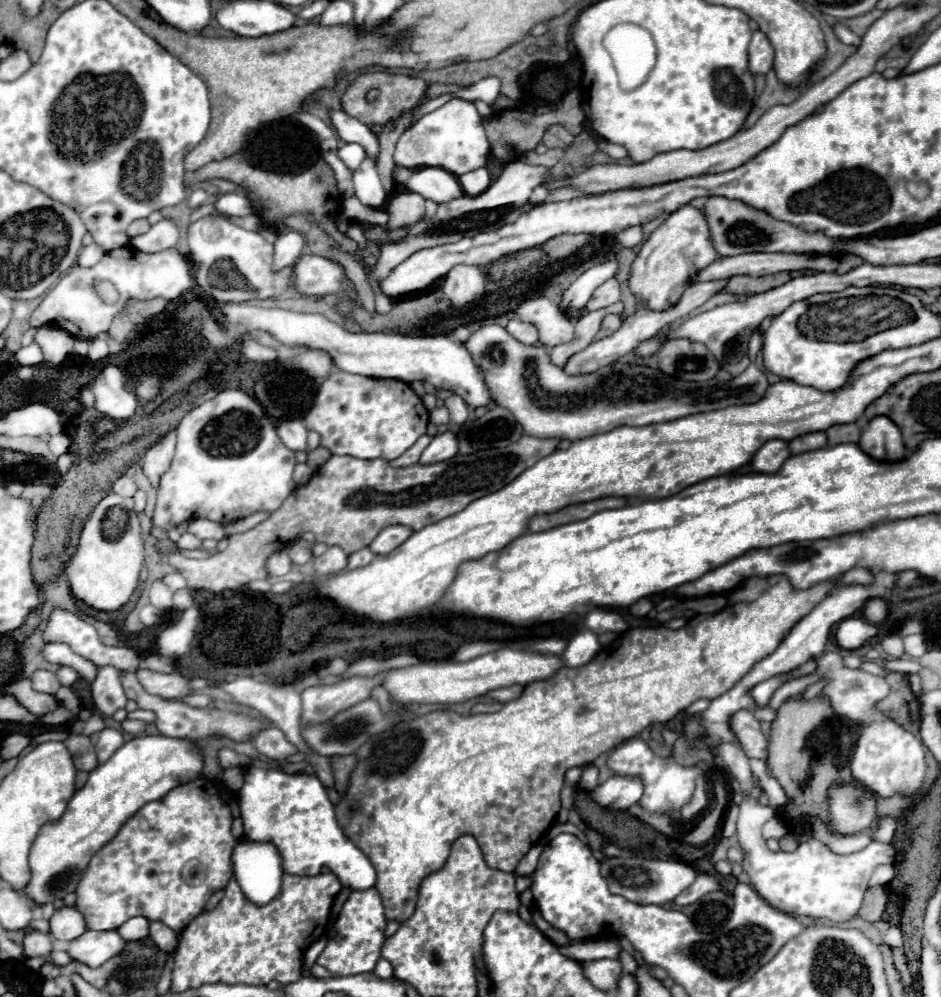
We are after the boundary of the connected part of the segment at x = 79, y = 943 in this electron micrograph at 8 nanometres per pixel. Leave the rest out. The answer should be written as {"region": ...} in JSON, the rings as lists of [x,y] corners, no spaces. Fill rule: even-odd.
{"region":[[[88,931],[70,943],[68,953],[88,967],[100,967],[126,949],[128,943],[130,941],[124,941],[118,931]]]}

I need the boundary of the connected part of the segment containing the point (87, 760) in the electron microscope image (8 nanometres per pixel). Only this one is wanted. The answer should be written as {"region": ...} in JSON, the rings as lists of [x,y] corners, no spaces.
{"region":[[[72,735],[64,741],[68,745],[68,751],[72,753],[74,765],[78,771],[92,771],[98,767],[98,759],[96,759],[96,751],[94,745],[90,743],[88,737],[84,735]]]}

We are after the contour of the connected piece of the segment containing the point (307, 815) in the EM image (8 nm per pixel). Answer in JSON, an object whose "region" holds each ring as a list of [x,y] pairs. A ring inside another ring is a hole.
{"region":[[[248,767],[244,773],[244,787],[238,791],[240,817],[244,821],[244,837],[250,841],[272,841],[284,857],[284,869],[292,875],[318,875],[324,869],[332,871],[344,887],[370,889],[376,881],[376,871],[364,853],[344,835],[336,821],[334,805],[316,775],[288,775],[284,771],[270,771],[262,767]]]}

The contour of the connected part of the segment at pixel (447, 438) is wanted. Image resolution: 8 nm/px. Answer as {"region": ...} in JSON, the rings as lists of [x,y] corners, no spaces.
{"region":[[[446,431],[446,433],[436,435],[432,439],[432,443],[424,449],[420,463],[422,465],[434,465],[434,463],[442,463],[442,461],[452,459],[454,455],[456,455],[456,437],[452,437],[452,433]]]}

